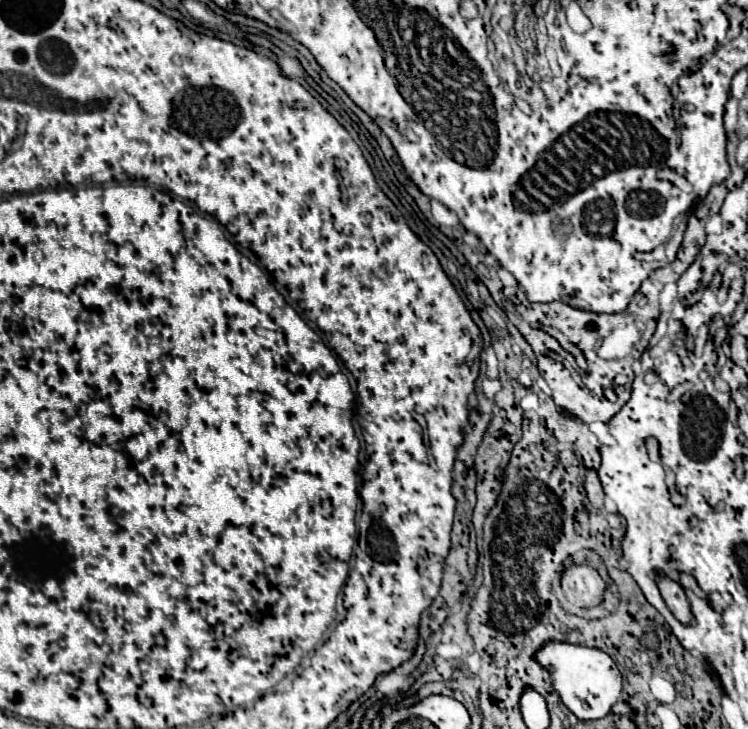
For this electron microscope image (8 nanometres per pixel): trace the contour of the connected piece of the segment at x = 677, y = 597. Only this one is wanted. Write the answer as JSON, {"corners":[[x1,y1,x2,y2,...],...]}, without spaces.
{"corners":[[657,572,655,578,657,578,657,586,659,586,659,592,661,592,667,608,673,612,673,616,677,620,681,620,683,624,687,624,693,618,693,614,691,614,691,606,689,606,689,600,687,600,681,584,675,582,675,580,671,580,663,572]]}

